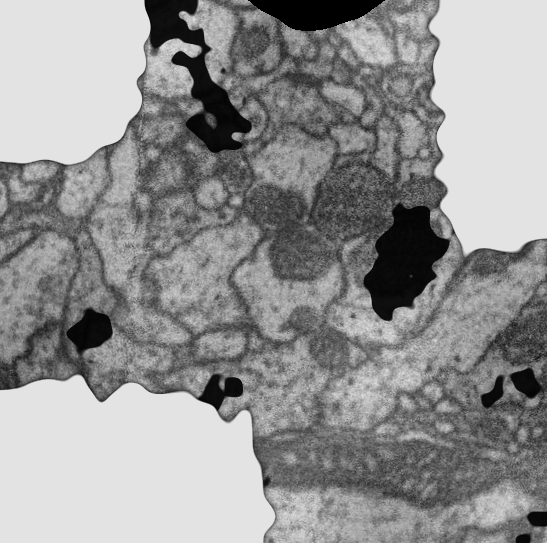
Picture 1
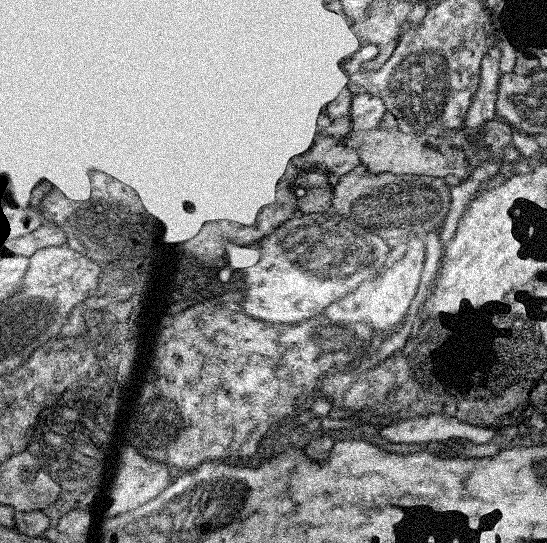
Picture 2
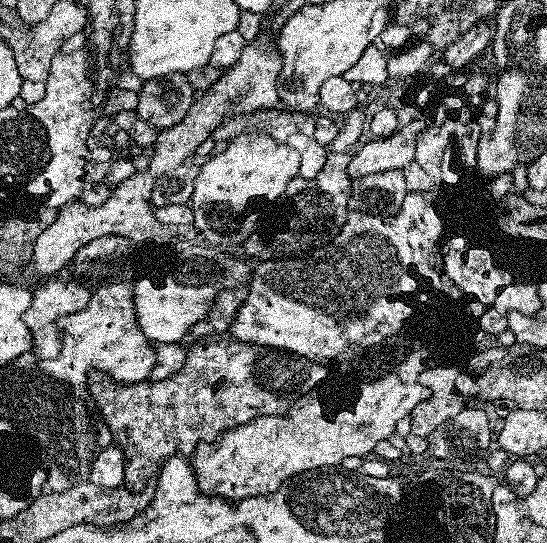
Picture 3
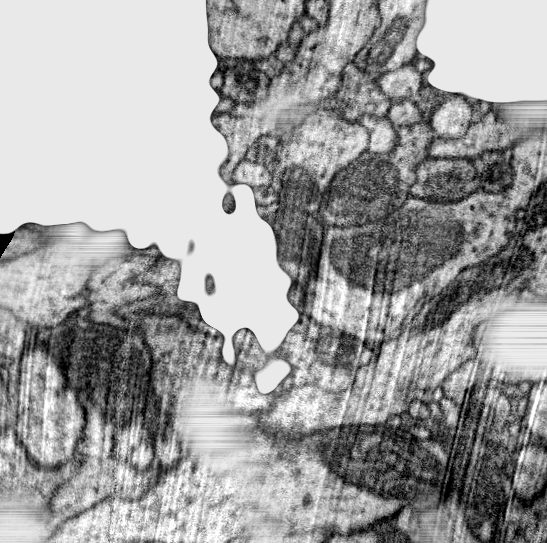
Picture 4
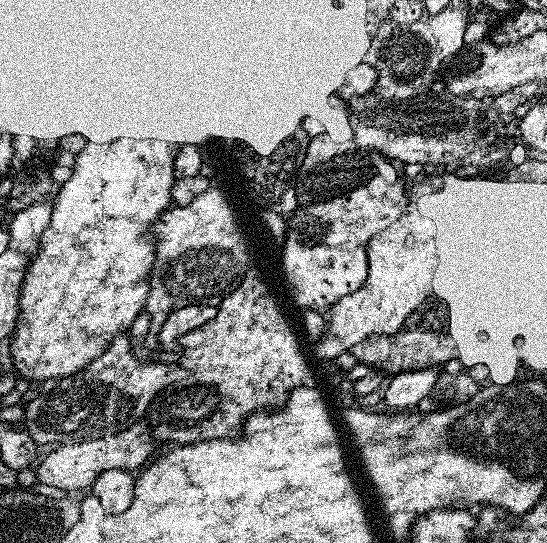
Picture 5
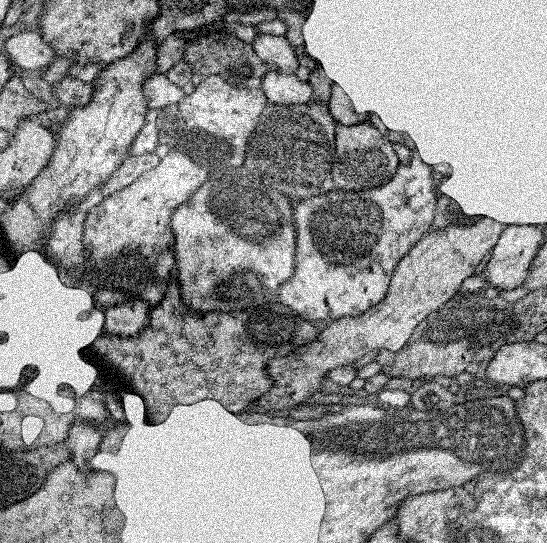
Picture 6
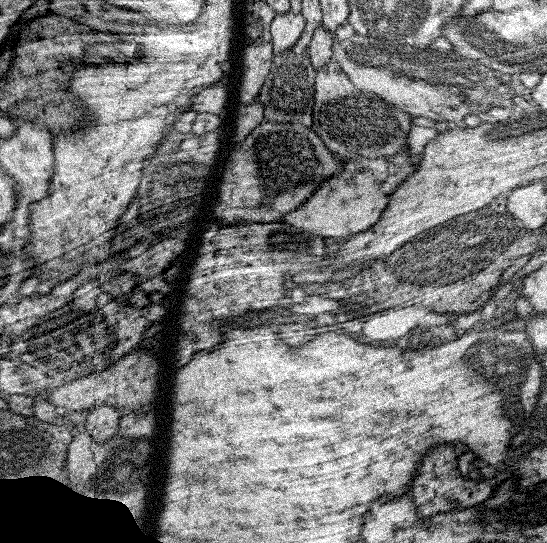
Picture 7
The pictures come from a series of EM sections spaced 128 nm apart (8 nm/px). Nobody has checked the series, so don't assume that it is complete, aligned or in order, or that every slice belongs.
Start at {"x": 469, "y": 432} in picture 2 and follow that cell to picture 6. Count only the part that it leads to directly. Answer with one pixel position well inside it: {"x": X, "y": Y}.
{"x": 398, "y": 398}

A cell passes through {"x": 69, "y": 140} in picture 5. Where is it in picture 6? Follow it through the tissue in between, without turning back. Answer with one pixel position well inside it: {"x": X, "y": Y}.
{"x": 15, "y": 103}

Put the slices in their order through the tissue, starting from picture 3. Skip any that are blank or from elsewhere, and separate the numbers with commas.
3, 4, 1, 6, 5, 7, 2

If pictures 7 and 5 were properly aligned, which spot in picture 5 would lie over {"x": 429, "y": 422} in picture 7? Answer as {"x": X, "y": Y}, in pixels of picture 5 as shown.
{"x": 447, "y": 494}

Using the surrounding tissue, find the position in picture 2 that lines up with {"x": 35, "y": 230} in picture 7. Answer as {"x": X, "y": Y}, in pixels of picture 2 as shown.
{"x": 60, "y": 304}

